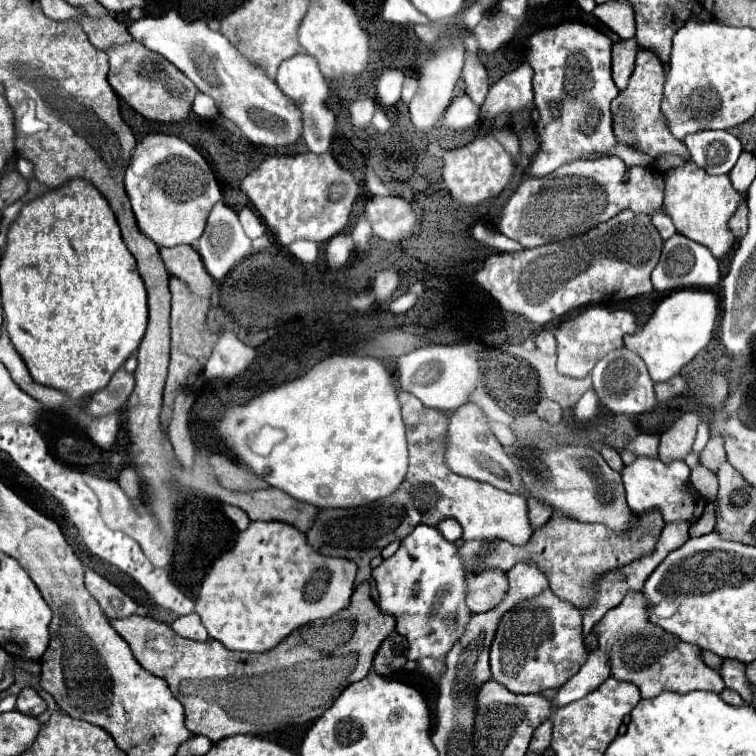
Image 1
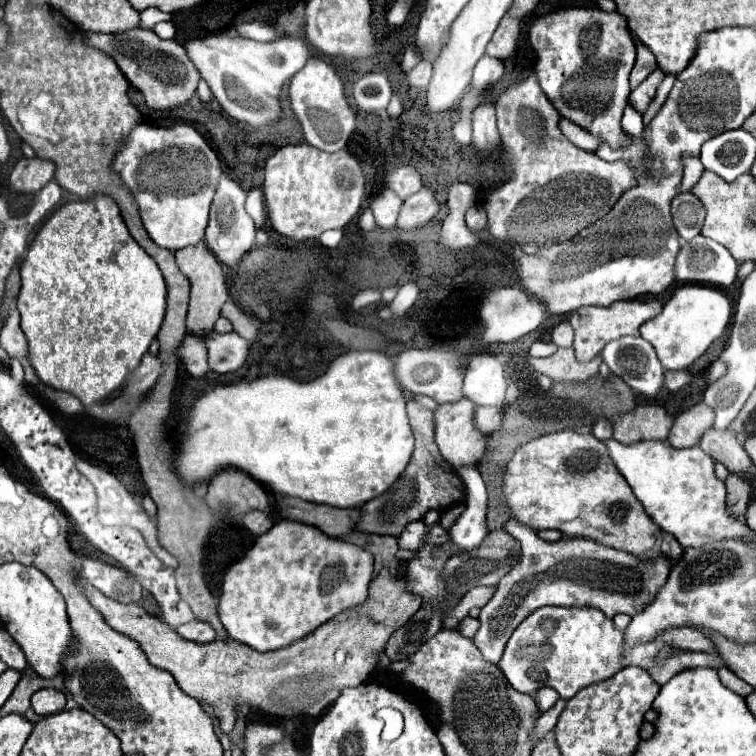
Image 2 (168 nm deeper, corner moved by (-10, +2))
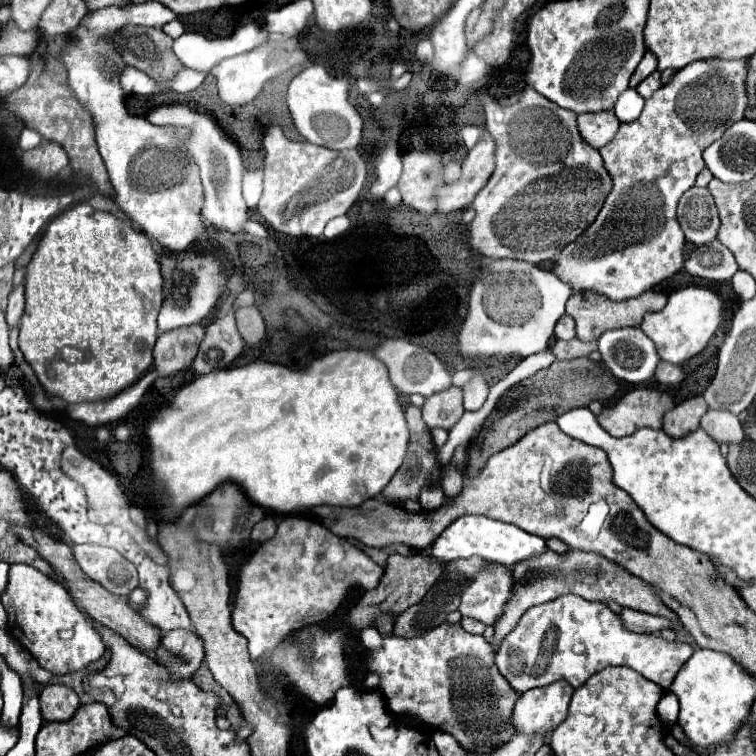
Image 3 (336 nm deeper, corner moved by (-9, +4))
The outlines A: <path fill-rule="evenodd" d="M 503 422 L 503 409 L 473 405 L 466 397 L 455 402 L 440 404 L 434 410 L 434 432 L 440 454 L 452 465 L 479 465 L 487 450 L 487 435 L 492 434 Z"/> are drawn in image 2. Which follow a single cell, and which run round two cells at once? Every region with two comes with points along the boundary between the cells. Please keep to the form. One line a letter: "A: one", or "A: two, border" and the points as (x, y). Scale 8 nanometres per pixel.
A: two, border (475, 405), (472, 413), (473, 425), (486, 435)

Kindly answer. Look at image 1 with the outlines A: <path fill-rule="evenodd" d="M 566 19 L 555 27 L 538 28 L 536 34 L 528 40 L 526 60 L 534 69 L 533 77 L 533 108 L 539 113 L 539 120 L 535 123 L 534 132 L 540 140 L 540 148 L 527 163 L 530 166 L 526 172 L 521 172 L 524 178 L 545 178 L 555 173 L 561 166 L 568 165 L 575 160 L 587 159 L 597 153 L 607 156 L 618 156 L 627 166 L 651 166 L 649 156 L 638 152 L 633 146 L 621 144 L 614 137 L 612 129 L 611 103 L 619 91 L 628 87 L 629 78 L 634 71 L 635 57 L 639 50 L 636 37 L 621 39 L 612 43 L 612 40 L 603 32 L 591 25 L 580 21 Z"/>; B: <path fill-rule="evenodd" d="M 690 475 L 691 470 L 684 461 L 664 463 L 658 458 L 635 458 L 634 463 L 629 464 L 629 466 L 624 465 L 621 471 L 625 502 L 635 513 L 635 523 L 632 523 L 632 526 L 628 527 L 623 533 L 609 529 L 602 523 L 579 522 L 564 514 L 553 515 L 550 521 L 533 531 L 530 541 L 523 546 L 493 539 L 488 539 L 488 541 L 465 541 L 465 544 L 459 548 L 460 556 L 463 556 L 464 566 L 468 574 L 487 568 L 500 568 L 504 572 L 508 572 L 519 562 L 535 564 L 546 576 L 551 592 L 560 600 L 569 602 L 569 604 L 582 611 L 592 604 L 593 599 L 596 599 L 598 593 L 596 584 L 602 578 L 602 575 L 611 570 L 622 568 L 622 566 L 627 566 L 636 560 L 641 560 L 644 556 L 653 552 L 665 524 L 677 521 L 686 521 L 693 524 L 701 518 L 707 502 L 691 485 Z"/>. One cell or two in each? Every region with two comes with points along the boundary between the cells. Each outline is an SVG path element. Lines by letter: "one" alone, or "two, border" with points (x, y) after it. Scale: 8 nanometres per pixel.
A: two, border (613, 43), (610, 49), (610, 75), (613, 84), (619, 90)
B: two, border (635, 513), (656, 508), (665, 523)

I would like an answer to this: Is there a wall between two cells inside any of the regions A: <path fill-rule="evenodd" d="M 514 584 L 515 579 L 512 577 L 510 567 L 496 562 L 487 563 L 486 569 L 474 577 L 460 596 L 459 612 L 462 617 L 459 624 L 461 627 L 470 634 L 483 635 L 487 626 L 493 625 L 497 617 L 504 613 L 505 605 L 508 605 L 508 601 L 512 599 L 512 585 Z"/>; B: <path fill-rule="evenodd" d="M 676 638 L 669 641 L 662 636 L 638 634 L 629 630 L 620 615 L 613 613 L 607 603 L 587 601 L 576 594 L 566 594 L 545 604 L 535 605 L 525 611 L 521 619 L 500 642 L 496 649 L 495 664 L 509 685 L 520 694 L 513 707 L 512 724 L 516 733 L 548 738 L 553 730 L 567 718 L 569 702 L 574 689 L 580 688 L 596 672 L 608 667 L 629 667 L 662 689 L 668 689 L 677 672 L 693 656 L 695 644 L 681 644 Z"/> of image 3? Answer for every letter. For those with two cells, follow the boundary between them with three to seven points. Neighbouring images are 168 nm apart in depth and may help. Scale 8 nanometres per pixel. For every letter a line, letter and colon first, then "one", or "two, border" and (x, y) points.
A: two, border (462, 617), (468, 616), (479, 619), (486, 626)
B: two, border (574, 688), (566, 681), (559, 679), (545, 685), (533, 687), (520, 694)

